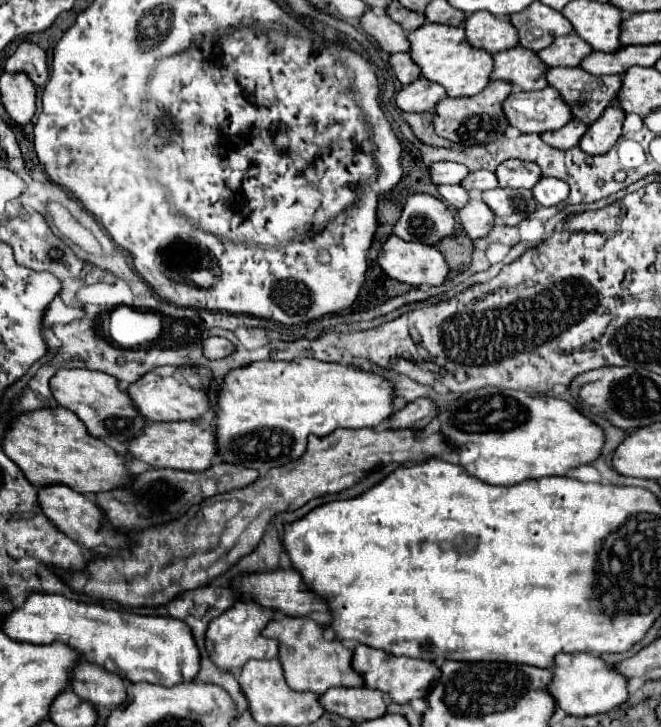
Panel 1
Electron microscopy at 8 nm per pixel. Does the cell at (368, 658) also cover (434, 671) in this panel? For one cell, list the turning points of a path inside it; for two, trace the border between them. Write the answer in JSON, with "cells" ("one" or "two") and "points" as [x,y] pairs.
{"cells":"one","points":[[375,664],[385,668],[408,675]]}

